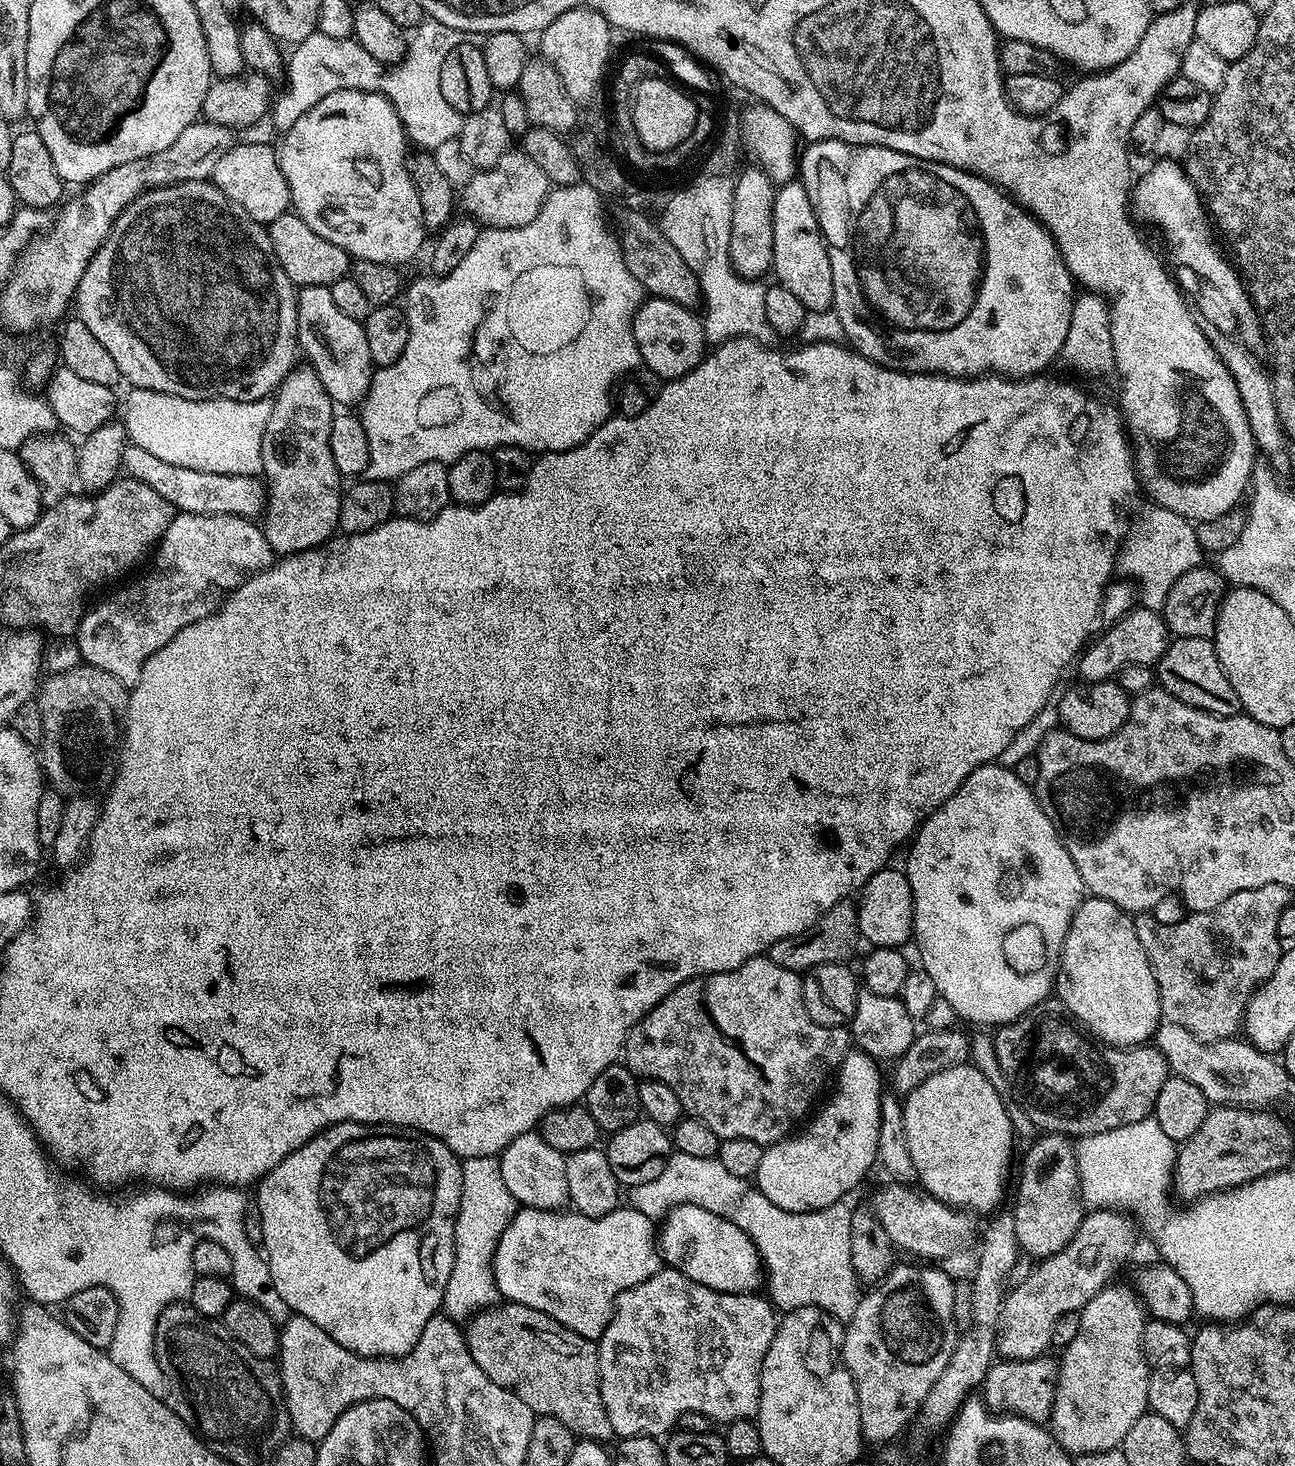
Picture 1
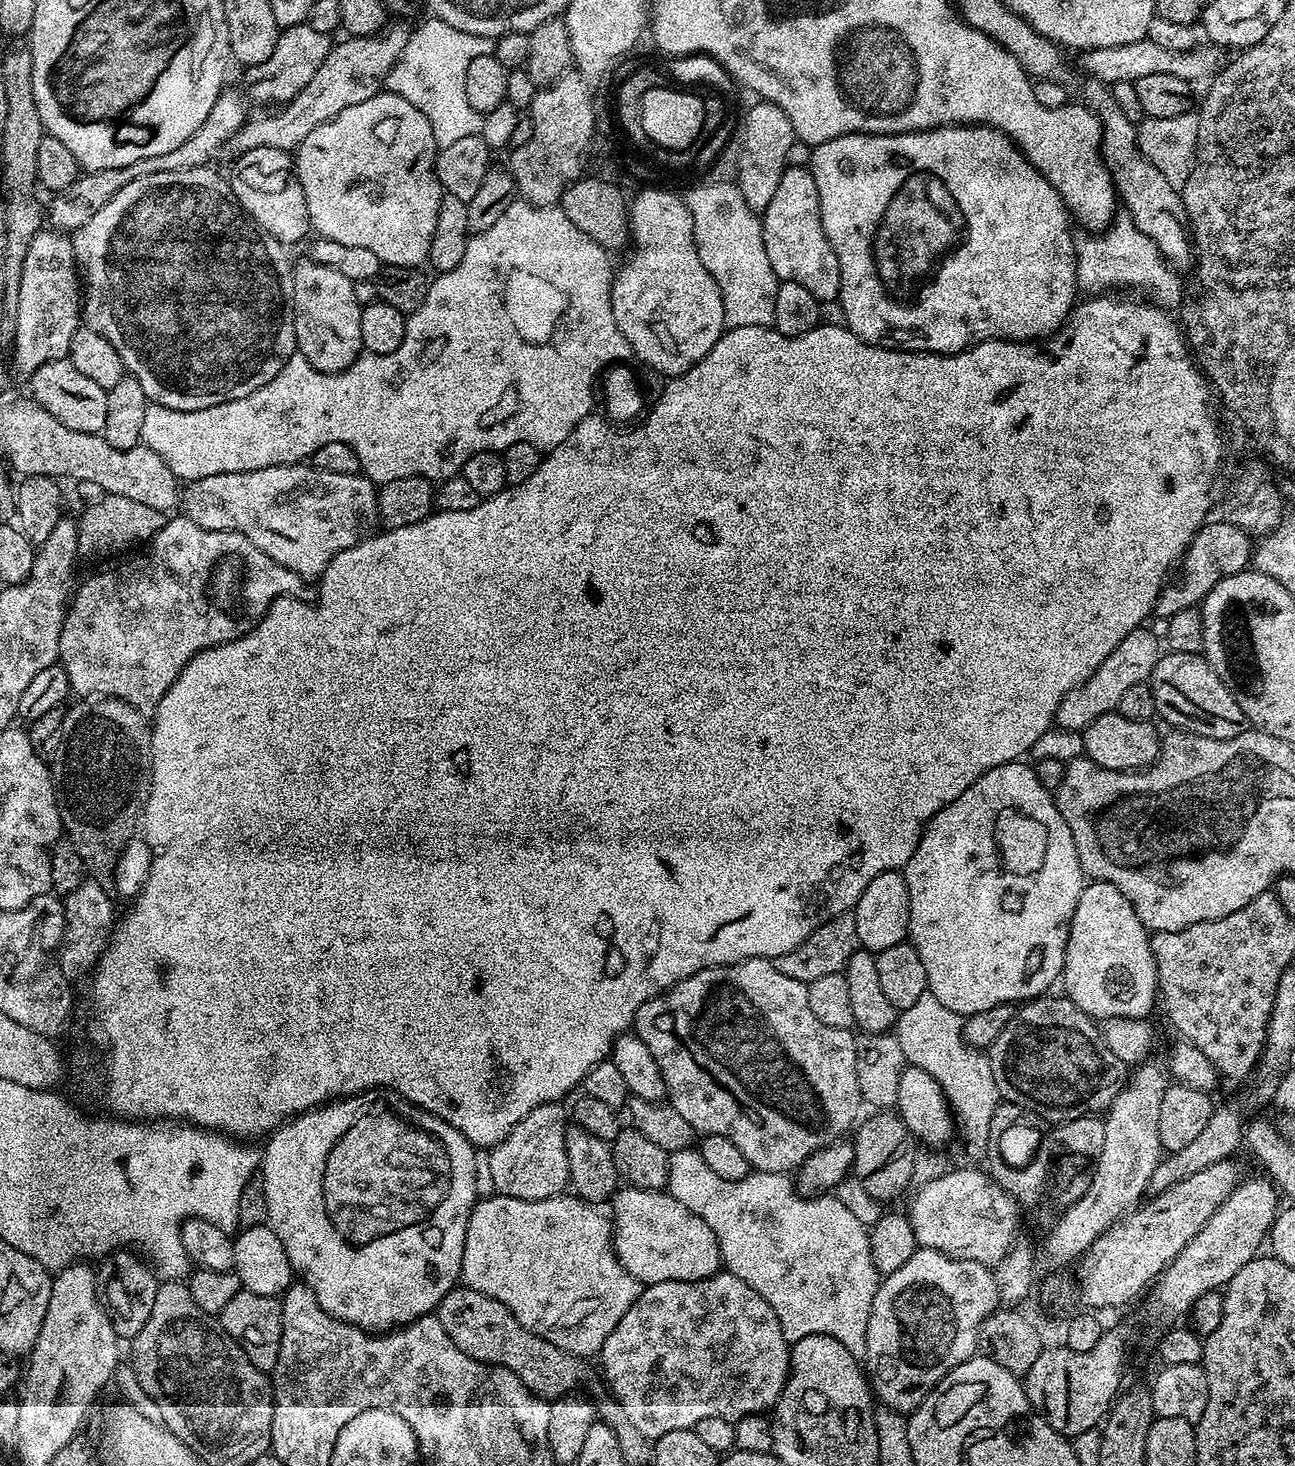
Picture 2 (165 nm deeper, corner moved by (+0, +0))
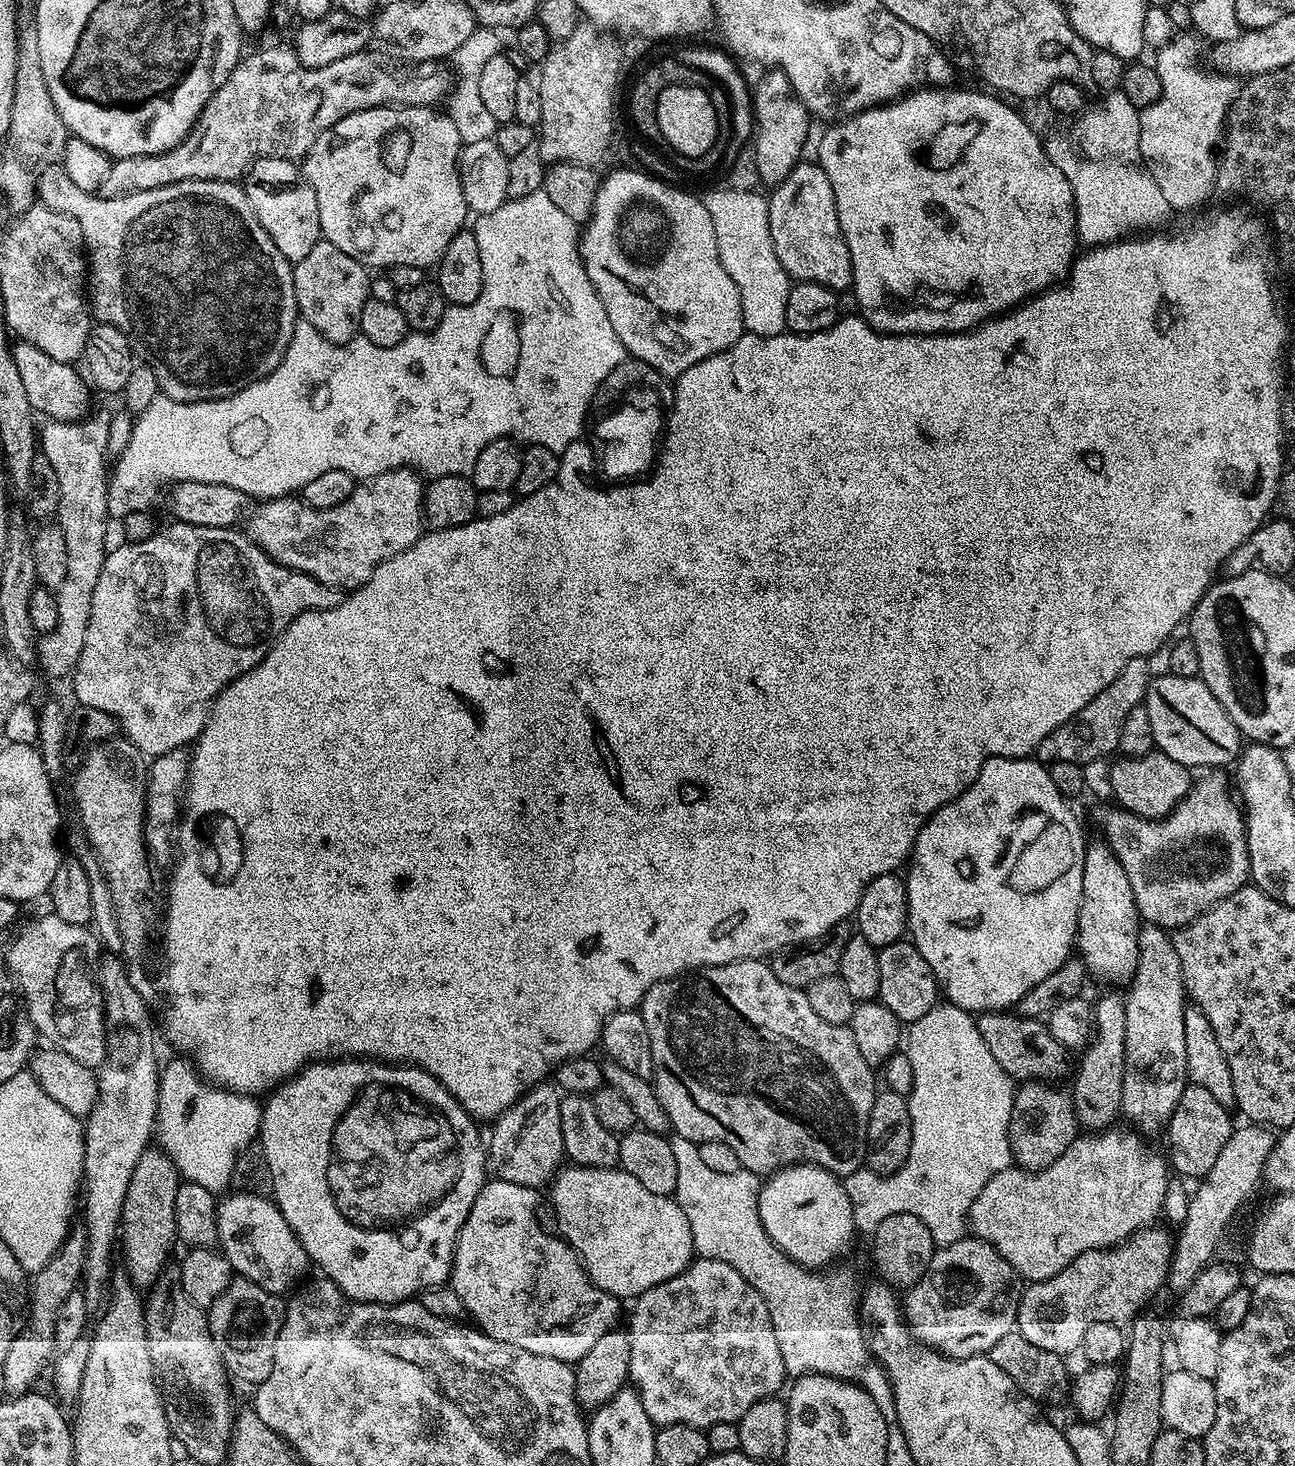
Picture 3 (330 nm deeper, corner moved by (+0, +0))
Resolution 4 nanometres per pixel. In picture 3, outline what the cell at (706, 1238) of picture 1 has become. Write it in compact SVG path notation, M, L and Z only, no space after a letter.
M579 1166L561 1167L556 1172L554 1179L551 1181L552 1188L552 1212L556 1215L556 1224L559 1235L572 1245L573 1251L579 1256L581 1264L584 1266L588 1277L597 1284L602 1290L606 1290L610 1295L617 1298L635 1298L641 1296L646 1290L674 1278L677 1274L684 1271L694 1259L694 1249L692 1246L692 1235L690 1234L690 1222L686 1222L686 1214L682 1214L682 1206L678 1206L672 1196L663 1196L662 1194L653 1194L638 1182L631 1174L626 1174L623 1168L617 1166L614 1168L581 1168Z

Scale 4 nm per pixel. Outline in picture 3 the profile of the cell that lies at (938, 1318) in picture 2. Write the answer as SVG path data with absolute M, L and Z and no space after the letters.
M963 1238L953 1244L935 1249L925 1272L916 1284L907 1289L902 1300L902 1315L910 1329L910 1335L918 1344L924 1344L944 1356L965 1360L971 1356L983 1356L1007 1332L1016 1327L1016 1311L1020 1305L1022 1281L1015 1270L985 1240Z

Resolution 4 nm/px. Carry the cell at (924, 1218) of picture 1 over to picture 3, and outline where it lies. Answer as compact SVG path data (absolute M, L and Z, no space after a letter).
M1113 1126L1103 1132L1077 1135L1076 1141L1066 1150L1066 1154L1062 1154L1062 1158L1058 1158L1040 1172L1028 1172L1022 1167L1013 1166L994 1174L994 1178L990 1178L990 1182L986 1182L986 1186L982 1186L982 1190L976 1196L976 1200L968 1212L967 1223L970 1225L971 1235L975 1239L985 1240L990 1246L994 1246L996 1253L1002 1258L1006 1258L1006 1262L1010 1262L1010 1266L1021 1281L1035 1282L1054 1278L1054 1274L1058 1274L1058 1270L1066 1270L1066 1266L1070 1266L1070 1262L1074 1262L1074 1258L1078 1258L1080 1254L1086 1254L1090 1250L1098 1250L1099 1248L1115 1248L1116 1245L1123 1244L1129 1236L1133 1236L1135 1232L1149 1227L1155 1221L1152 1219L1159 1214L1160 1207L1163 1206L1164 1199L1168 1196L1170 1165L1161 1153L1159 1156L1154 1149L1144 1145L1142 1140L1144 1138L1141 1135L1132 1130L1119 1132L1118 1129L1119 1127Z

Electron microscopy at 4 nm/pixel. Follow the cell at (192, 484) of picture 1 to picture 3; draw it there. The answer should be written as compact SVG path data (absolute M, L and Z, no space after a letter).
M395 468L392 472L383 472L361 483L352 491L350 498L346 498L336 508L312 508L295 495L277 496L273 500L257 503L257 508L255 505L251 509L246 520L246 525L248 524L246 532L271 560L277 560L285 568L305 572L307 576L312 576L331 588L351 590L365 584L372 577L372 571L383 560L406 550L420 539L426 524L425 487L421 473L411 468Z

